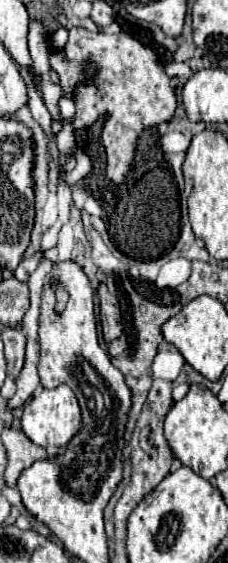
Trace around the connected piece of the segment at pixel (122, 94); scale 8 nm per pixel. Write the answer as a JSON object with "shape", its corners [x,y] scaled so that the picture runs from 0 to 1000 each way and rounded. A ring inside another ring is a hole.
{"shape":[[[320,48],[303,52],[285,87],[224,98],[224,123],[268,140],[276,172],[329,179],[338,208],[320,226],[346,226],[346,215],[417,215],[434,204],[469,204],[443,236],[443,258],[469,272],[469,314],[504,329],[531,329],[583,300],[592,258],[618,233],[741,215],[776,194],[768,162],[689,98],[566,59],[408,59]],[[382,201],[399,201],[399,211],[373,208]]]}

